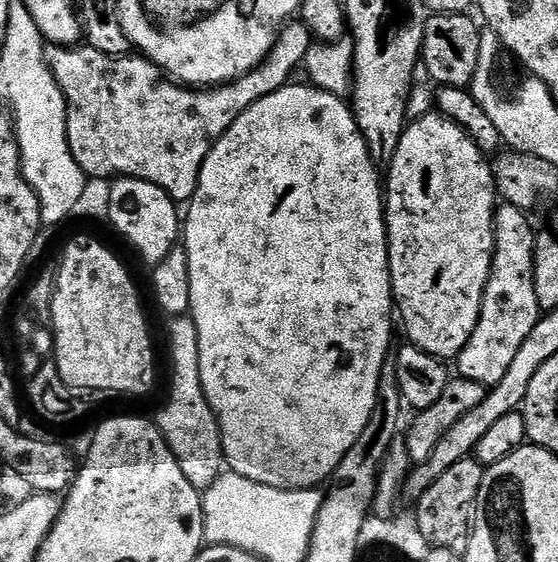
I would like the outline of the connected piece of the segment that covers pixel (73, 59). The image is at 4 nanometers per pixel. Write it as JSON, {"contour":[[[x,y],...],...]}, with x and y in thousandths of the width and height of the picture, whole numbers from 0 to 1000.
{"contour":[[[522,37],[498,57],[491,85],[459,123],[396,155],[367,158],[328,155],[299,141],[271,105],[247,94],[195,98],[159,80],[91,82],[86,103],[93,130],[118,174],[118,221],[125,231],[129,279],[136,279],[136,294],[143,294],[163,320],[203,322],[213,315],[256,319],[294,336],[314,363],[339,363],[355,335],[358,301],[391,246],[414,226],[423,208],[430,208],[430,201],[522,146],[520,132],[543,117],[557,78],[559,64],[547,41]]]}

